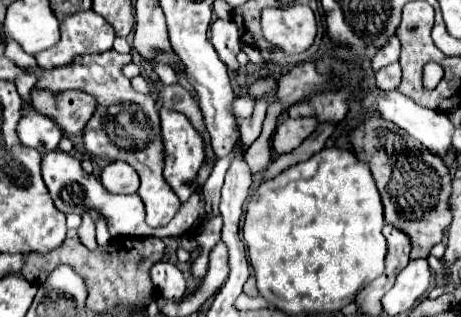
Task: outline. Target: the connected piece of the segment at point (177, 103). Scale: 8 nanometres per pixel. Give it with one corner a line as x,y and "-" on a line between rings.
168,85
160,91
156,103
158,103
158,109
166,107
166,109
174,109
178,113
184,113
198,131
204,131
202,111
200,111
200,107
196,105
196,101
190,97
190,93
186,89
182,89
178,85

